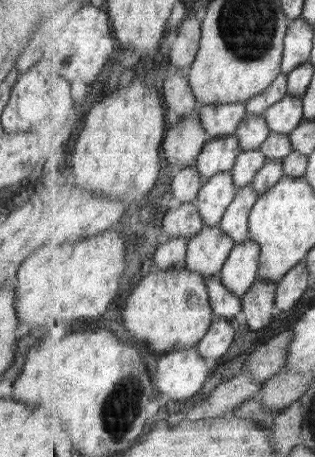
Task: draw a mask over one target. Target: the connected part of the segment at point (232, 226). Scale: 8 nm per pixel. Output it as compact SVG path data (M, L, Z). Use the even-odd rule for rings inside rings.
M253 184L243 186L232 207L229 208L221 226L237 240L237 243L245 243L253 238L250 219L253 208L261 196L261 192Z

